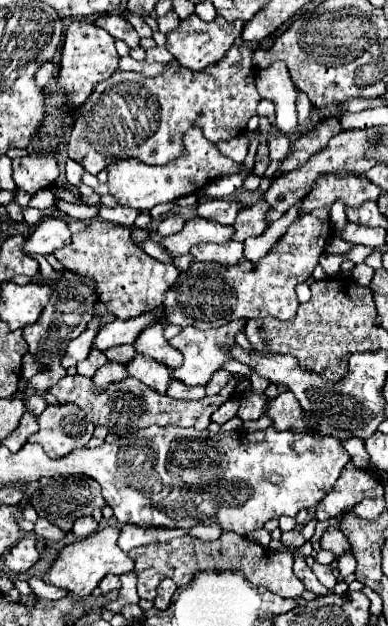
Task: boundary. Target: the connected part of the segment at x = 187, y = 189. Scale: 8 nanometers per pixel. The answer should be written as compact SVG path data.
M191 127L183 137L185 157L177 157L177 161L169 161L169 165L145 165L137 159L119 159L107 167L107 185L109 195L117 199L119 205L135 207L135 209L153 209L159 203L171 203L173 199L197 193L213 179L223 175L233 175L243 169L243 163L237 163L217 149L215 143L205 139L201 129Z

